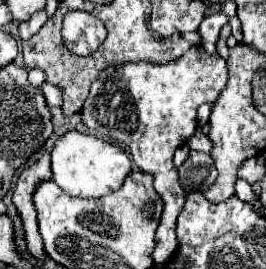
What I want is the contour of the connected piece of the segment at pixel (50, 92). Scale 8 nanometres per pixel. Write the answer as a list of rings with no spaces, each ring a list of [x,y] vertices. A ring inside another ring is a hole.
[[[44,82],[39,86],[39,89],[44,93],[44,97],[49,107],[62,106],[63,96],[60,88],[50,83]]]

